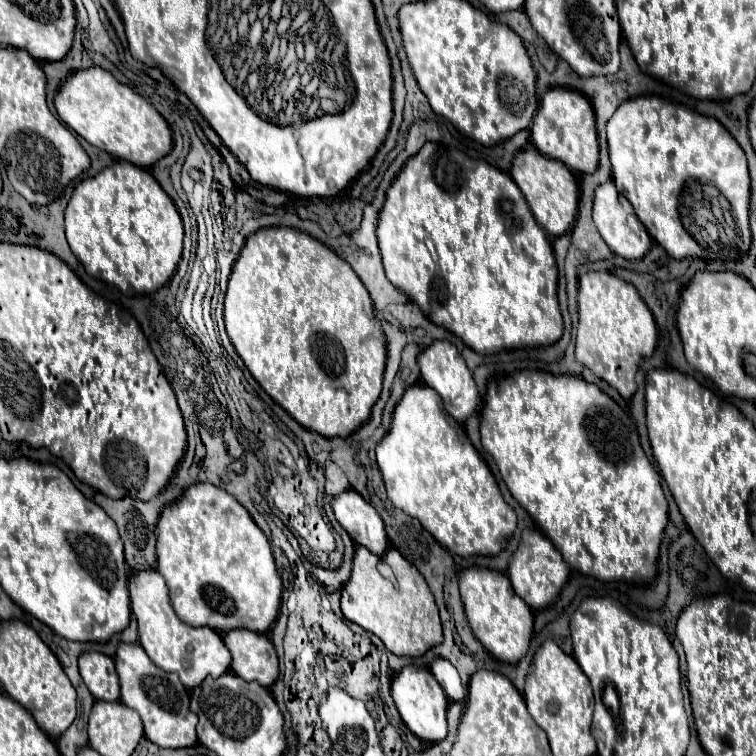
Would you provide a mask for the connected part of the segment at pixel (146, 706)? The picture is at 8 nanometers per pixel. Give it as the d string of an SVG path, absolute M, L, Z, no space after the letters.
M120 644L114 662L116 662L116 672L120 676L122 702L140 714L146 738L162 748L194 746L198 740L196 738L198 718L190 712L188 708L190 692L176 678L176 674L172 672L168 674L160 670L156 664L152 664L140 644Z

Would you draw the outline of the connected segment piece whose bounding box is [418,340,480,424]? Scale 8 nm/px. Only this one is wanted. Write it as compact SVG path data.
M436 340L436 342L432 342L418 356L418 366L420 366L420 372L422 372L424 382L440 394L446 412L454 420L458 420L462 424L468 416L472 416L478 410L478 406L480 406L480 394L478 394L476 382L474 382L472 372L468 370L464 358L460 356L460 352L456 350L454 344L450 344L448 340Z

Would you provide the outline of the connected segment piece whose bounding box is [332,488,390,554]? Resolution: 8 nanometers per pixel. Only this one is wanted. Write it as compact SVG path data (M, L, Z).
M344 490L332 500L332 510L350 538L372 554L384 554L390 548L384 520L356 490Z

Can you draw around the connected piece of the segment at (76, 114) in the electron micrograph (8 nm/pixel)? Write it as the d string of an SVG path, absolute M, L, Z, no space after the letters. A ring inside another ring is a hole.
M98 66L70 74L56 94L54 106L58 118L86 142L134 166L150 168L172 150L170 126L158 110L130 86L120 84L108 70Z

